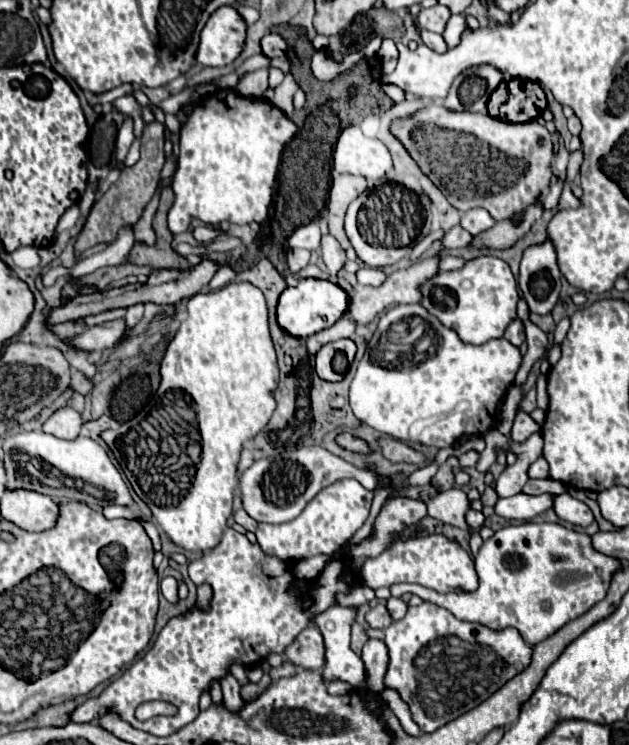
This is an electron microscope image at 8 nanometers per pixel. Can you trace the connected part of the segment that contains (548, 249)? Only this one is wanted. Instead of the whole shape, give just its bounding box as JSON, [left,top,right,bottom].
[518,240,560,314]

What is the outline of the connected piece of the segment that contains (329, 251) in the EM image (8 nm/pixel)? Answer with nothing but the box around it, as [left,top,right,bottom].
[322,236,346,278]

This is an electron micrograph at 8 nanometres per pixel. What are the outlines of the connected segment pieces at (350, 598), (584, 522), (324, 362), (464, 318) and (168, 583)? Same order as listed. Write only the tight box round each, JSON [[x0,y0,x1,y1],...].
[[336,586,376,606],[554,494,594,526],[316,342,344,382],[422,256,518,344],[160,578,178,602]]

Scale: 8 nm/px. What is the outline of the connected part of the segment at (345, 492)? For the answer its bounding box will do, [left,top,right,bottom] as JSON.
[256,480,372,560]

